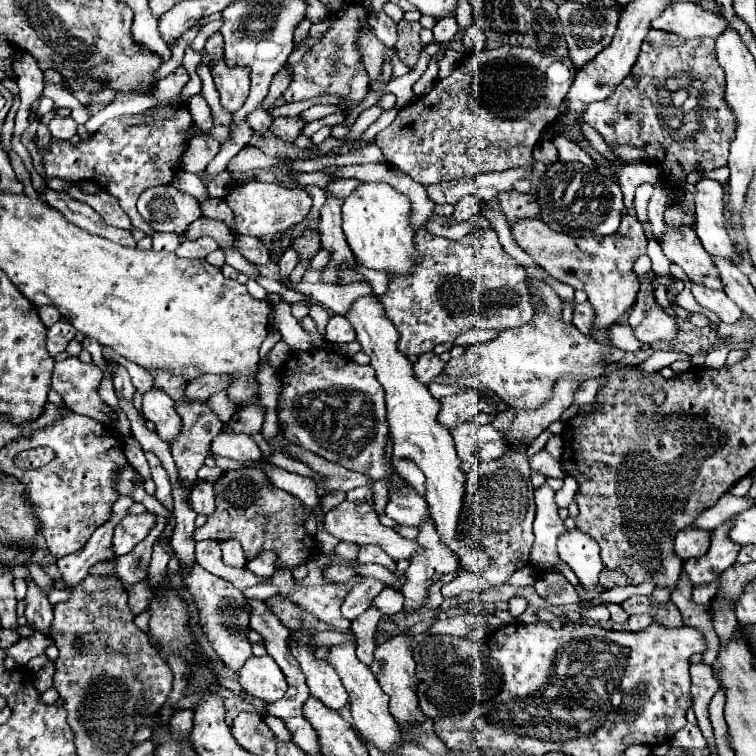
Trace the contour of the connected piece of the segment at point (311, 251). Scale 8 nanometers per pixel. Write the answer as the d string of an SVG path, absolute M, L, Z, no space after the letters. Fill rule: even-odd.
M305 228L303 234L297 236L291 244L291 250L295 250L301 260L307 260L307 258L315 256L319 248L321 248L321 238L315 230L309 230L309 228Z

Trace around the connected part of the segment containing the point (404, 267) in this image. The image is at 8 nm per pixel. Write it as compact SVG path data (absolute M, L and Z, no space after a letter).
M361 182L359 188L345 198L343 204L343 232L347 236L347 244L351 246L359 264L367 268L377 268L387 274L407 274L411 272L415 248L409 224L411 204L409 198L397 192L393 186L383 182Z

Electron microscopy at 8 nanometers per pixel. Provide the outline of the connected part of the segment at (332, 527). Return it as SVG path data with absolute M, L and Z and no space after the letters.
M345 500L325 514L321 528L339 540L349 540L355 544L379 544L393 560L403 560L403 556L413 558L415 552L419 550L417 540L407 540L395 528L387 528L377 520L373 502L347 502Z

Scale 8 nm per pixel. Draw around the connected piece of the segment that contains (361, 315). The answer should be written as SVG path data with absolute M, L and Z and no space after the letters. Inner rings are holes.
M365 296L353 302L349 314L347 314L351 326L357 332L357 342L365 346L365 354L371 358L371 366L375 370L377 380L385 388L385 402L387 402L387 420L391 434L395 438L393 444L393 456L405 456L411 458L425 474L427 482L427 494L425 500L431 510L431 520L435 524L435 530L439 532L439 538L449 550L457 556L459 566L467 572L479 572L483 574L487 566L491 566L491 556L477 544L477 542L463 542L459 536L459 514L463 510L463 482L467 482L467 474L463 470L463 462L459 462L459 456L455 454L453 438L445 426L439 424L439 400L433 398L425 384L417 382L413 376L413 364L397 350L399 334L395 326L385 318L377 298Z

